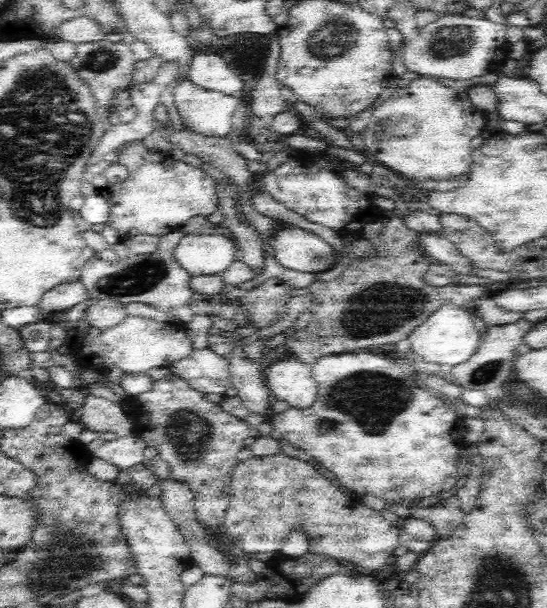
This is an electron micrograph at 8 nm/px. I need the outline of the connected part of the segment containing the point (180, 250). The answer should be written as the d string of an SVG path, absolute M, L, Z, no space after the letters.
M188 233L172 252L178 264L191 275L223 273L235 260L237 246L226 234Z

